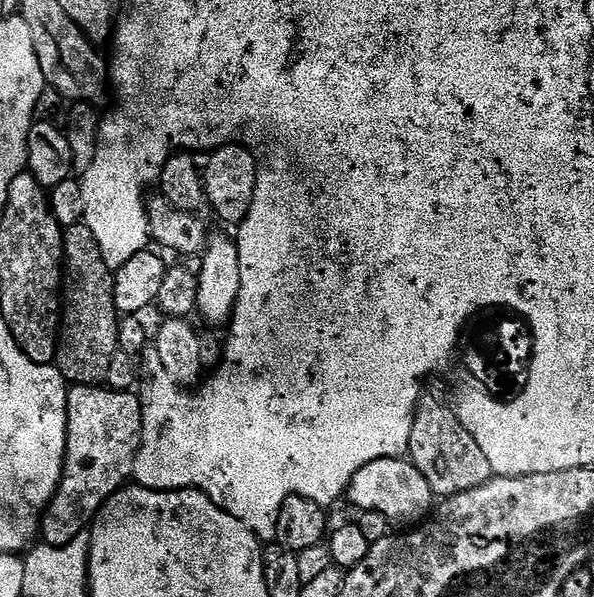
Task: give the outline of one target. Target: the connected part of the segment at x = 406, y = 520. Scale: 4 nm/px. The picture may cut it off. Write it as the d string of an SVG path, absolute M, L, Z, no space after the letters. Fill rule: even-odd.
M384 458L367 464L355 474L347 491L347 502L358 511L379 512L397 528L413 528L434 513L435 495L423 472L405 458ZM434 501L434 502L433 502ZM429 514L429 515L428 515Z

